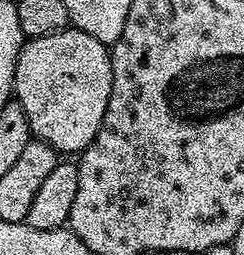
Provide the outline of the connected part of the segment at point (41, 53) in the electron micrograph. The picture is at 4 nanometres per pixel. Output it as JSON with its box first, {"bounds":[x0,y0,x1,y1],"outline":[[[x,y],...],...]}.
{"bounds":[18,29,112,145],"outline":[[[71,29],[39,40],[33,47],[24,56],[18,78],[18,91],[28,106],[32,126],[61,145],[79,145],[94,129],[108,96],[112,80],[109,48]]]}

